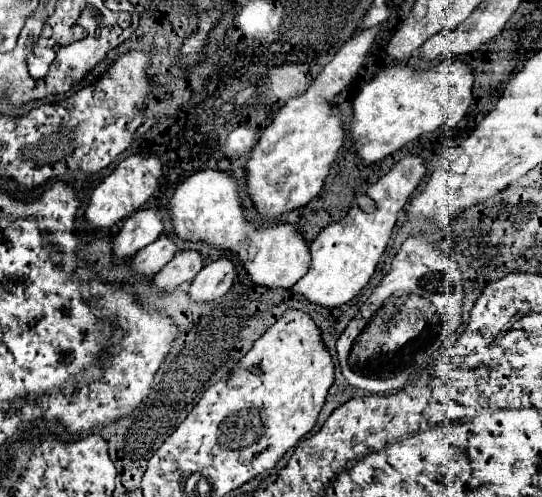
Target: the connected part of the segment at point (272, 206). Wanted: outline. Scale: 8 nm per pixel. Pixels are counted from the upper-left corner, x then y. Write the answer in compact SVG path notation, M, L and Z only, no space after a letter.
M380 28L362 30L348 40L336 52L332 62L328 62L314 78L308 90L290 98L260 132L246 162L246 194L262 220L276 220L290 210L302 208L320 192L344 138L340 114L338 110L332 110L330 98L354 82L378 30Z

